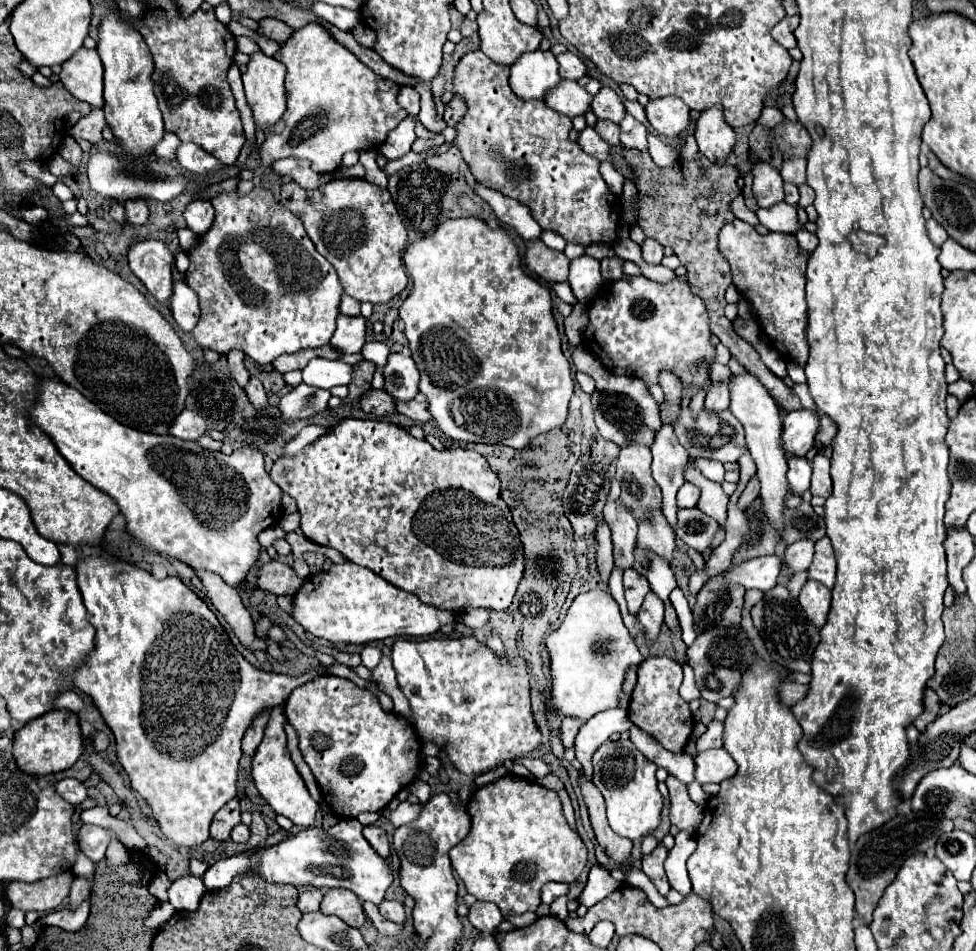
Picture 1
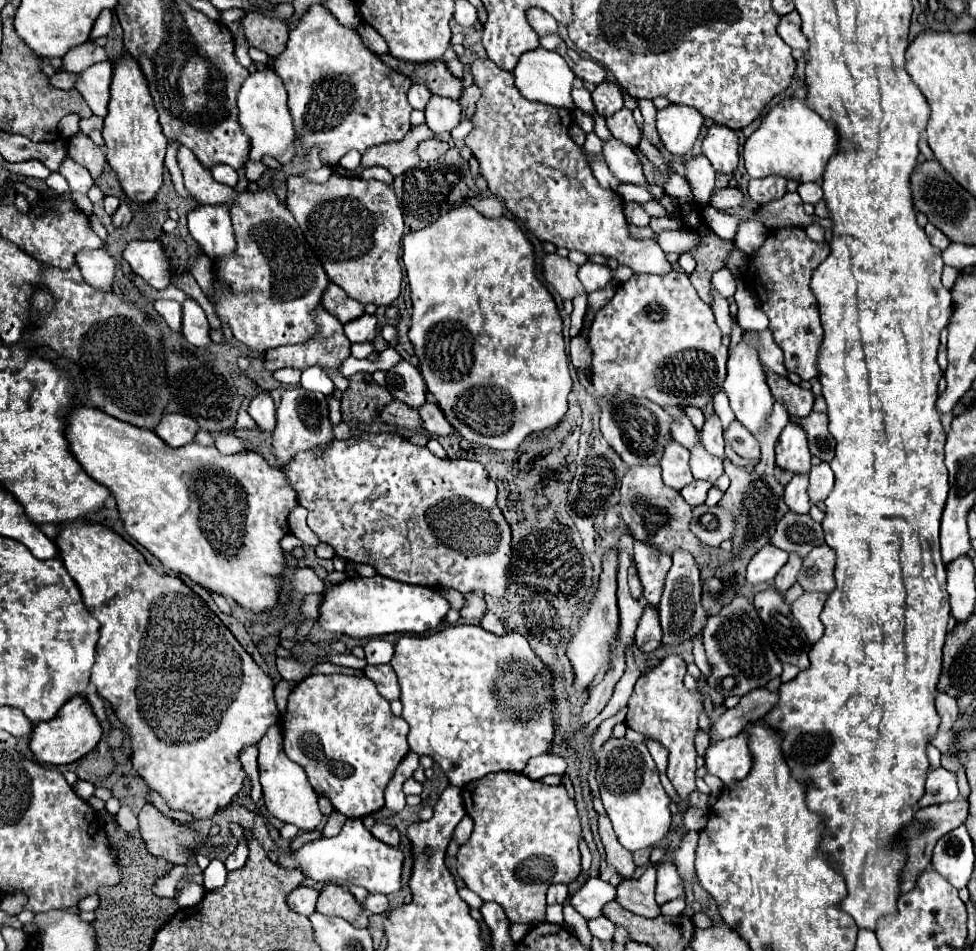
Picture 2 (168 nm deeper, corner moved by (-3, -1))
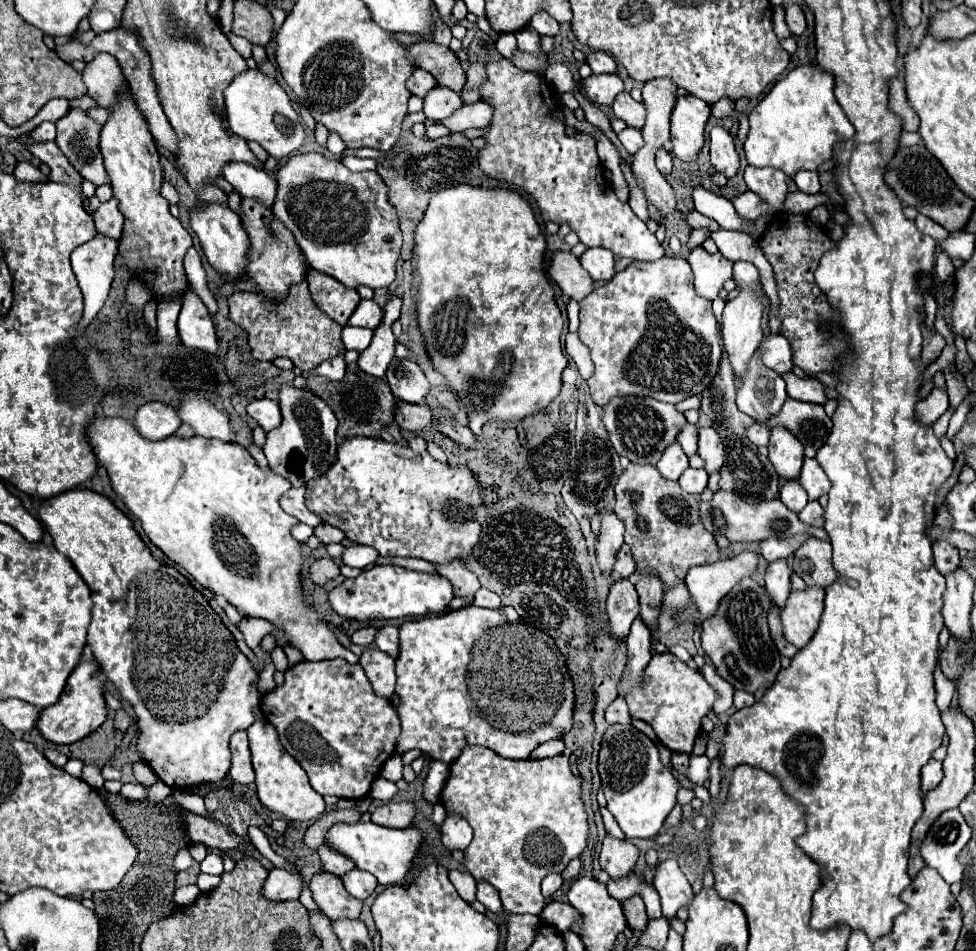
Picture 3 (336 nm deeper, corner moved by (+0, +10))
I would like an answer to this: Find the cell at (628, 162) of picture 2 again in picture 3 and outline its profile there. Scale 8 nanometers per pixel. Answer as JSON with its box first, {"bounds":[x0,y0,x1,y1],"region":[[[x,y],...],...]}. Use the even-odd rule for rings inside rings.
{"bounds":[618,128,644,156],"region":[[[626,128],[618,134],[618,138],[630,156],[636,154],[644,146],[644,138],[642,138],[642,132],[638,128]]]}

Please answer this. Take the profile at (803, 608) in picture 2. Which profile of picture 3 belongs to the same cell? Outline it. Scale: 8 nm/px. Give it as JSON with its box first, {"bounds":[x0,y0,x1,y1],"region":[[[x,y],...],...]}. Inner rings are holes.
{"bounds":[780,588,824,648],"region":[[[806,588],[802,592],[792,592],[788,596],[786,608],[780,614],[782,616],[782,624],[784,624],[784,638],[790,644],[794,644],[796,648],[804,648],[810,642],[810,638],[814,636],[816,628],[818,628],[822,610],[824,610],[824,588]]]}

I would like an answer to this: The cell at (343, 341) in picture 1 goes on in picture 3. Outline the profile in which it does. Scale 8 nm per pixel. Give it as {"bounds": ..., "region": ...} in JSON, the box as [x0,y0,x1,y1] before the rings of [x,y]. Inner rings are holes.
{"bounds":[350,300,382,330],"region":[[[360,300],[358,308],[350,316],[350,326],[362,326],[374,330],[382,322],[382,308],[374,300]]]}

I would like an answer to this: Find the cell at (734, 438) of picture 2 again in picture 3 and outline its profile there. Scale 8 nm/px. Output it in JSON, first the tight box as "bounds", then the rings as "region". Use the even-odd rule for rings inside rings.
{"bounds":[746,424,770,446],"region":[[[752,424],[752,426],[746,430],[746,436],[748,436],[756,446],[766,446],[766,444],[768,444],[768,436],[770,436],[770,430],[768,430],[768,426],[764,426],[764,424]]]}

